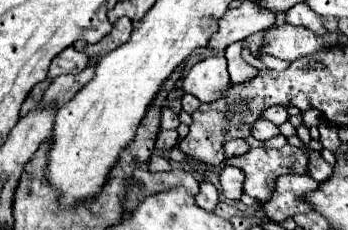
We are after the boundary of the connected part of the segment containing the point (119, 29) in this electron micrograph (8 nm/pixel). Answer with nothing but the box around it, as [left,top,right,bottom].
[73,17,133,57]

